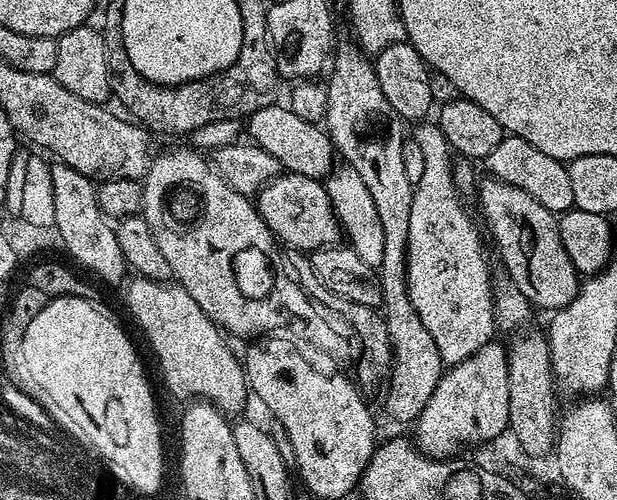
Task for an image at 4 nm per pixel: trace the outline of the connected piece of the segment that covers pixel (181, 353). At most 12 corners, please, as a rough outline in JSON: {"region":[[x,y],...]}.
{"region":[[180,283],[125,303],[170,393],[229,417],[251,392],[222,328]]}

